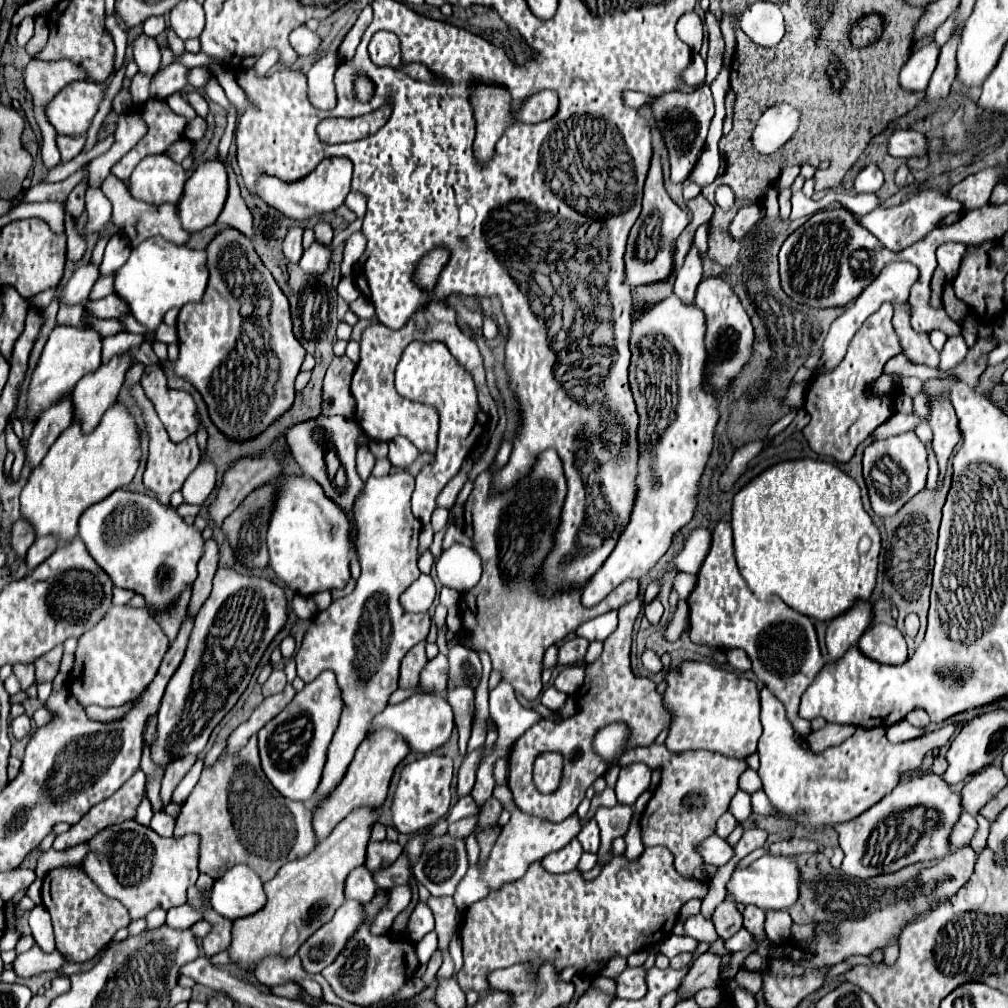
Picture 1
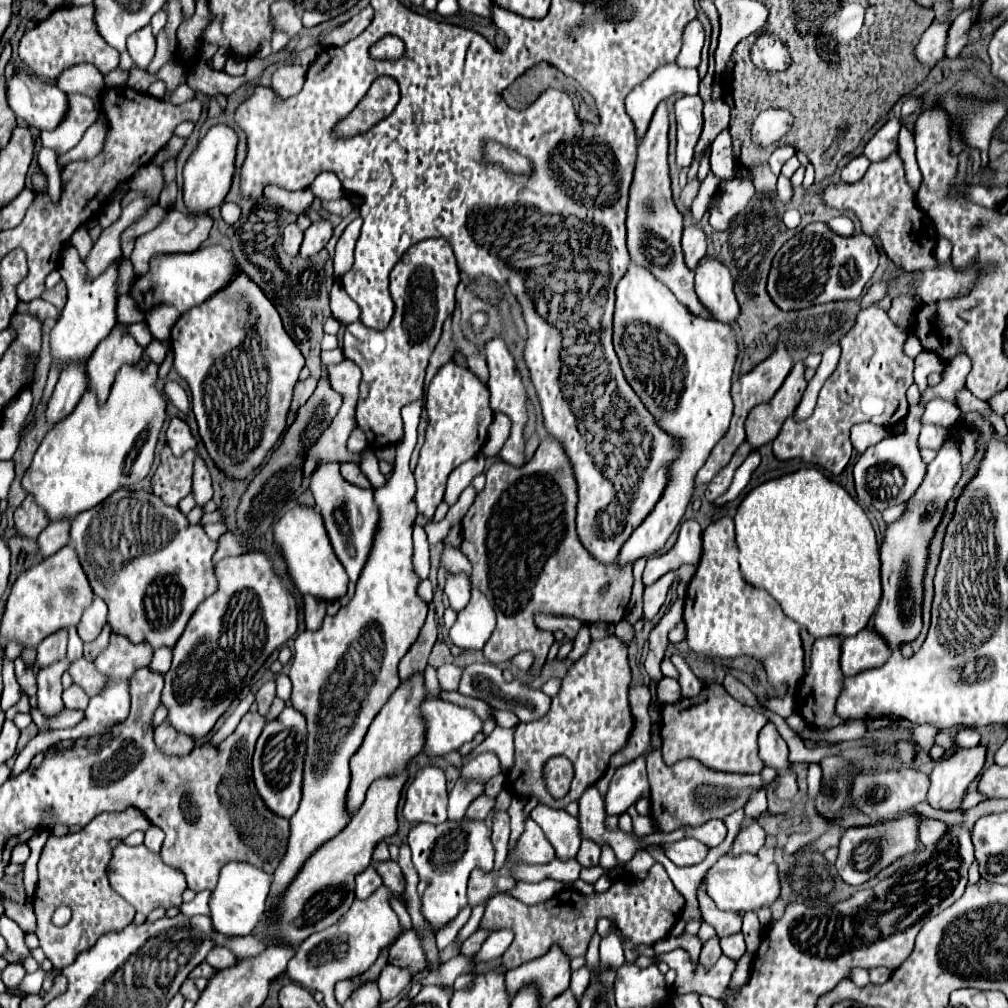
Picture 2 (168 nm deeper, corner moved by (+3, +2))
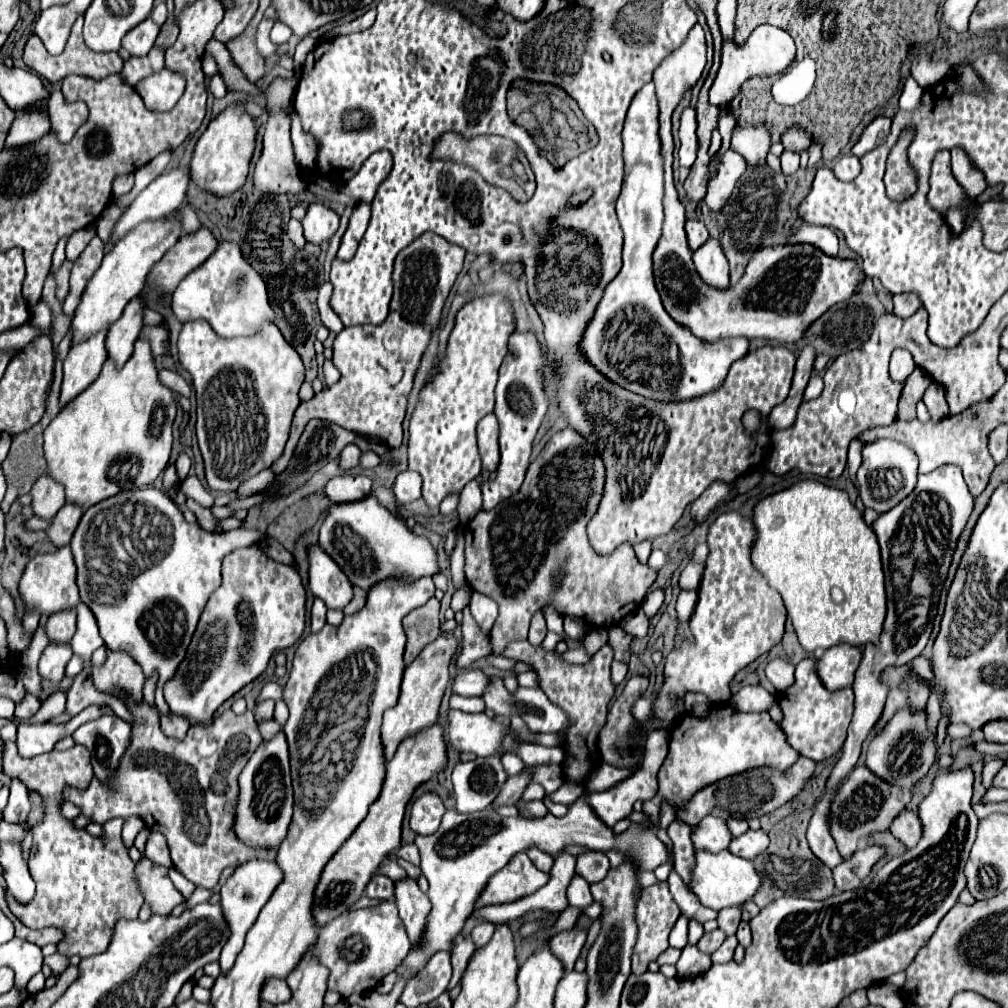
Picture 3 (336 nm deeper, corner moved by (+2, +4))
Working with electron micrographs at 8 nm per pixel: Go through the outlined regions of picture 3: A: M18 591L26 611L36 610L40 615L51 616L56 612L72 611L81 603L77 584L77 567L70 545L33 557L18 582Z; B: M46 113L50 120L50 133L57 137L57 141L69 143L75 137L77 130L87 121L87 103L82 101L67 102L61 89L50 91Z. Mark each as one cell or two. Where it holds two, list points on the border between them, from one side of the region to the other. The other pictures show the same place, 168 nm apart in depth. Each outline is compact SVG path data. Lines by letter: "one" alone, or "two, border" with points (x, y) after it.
A: one
B: one

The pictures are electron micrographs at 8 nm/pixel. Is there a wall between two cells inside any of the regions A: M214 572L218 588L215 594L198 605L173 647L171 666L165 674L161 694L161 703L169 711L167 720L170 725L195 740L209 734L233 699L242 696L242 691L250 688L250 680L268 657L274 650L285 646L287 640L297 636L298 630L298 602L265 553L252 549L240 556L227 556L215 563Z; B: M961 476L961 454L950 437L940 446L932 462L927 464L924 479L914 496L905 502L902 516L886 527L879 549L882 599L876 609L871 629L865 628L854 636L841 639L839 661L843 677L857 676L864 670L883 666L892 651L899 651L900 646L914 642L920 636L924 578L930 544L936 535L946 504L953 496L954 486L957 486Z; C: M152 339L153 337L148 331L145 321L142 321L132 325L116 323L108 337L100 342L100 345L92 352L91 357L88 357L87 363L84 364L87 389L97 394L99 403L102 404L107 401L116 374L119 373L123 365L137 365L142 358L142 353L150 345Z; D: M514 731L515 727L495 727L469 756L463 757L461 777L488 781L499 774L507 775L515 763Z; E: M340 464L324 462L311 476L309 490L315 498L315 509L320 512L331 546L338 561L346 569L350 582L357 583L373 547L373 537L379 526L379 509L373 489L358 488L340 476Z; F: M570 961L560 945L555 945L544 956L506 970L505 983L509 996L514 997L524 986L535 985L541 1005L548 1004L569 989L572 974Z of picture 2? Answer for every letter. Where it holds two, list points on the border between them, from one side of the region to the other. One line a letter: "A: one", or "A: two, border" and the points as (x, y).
A: one
B: two, border (871, 629), (882, 639), (893, 650)
C: two, border (129, 325), (127, 330), (130, 335), (144, 349)
D: two, border (463, 763), (481, 751), (493, 750), (498, 759), (500, 773)
E: one
F: one

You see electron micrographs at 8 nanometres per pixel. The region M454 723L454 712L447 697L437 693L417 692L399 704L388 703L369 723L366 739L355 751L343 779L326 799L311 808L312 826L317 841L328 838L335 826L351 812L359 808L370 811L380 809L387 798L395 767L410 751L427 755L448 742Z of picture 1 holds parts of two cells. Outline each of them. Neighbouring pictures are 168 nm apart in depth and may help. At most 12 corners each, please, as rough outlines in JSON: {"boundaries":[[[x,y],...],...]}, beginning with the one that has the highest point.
{"boundaries":[[[417,692],[369,723],[400,733],[427,755],[448,742],[454,712],[447,697]],[[377,729],[311,808],[317,841],[359,808],[380,809],[404,738]]]}

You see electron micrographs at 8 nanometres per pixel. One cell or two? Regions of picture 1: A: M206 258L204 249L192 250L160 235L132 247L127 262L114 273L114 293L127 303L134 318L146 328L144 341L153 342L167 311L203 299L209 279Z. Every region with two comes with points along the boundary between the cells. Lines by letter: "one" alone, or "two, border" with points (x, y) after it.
A: one

